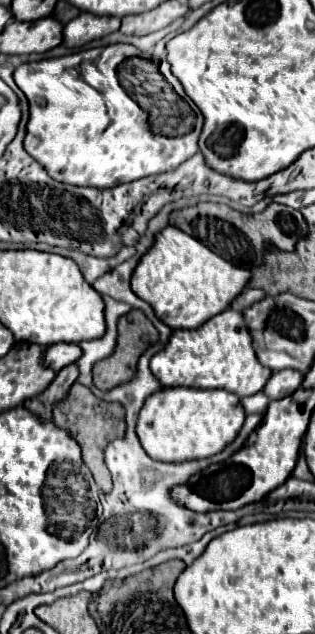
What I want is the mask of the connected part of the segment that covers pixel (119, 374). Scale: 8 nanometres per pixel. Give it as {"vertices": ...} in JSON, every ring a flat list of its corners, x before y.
{"vertices":[[131,310,129,314,125,314,121,320,119,320,119,338,117,338,117,348,115,352,97,362,95,368,93,368,93,380,95,380,95,386,99,390,111,390,113,386,121,386,129,380,133,380,135,372,137,372,137,360,139,356,159,340,159,334,157,334,157,328,147,320,147,316,141,312,141,310]]}

